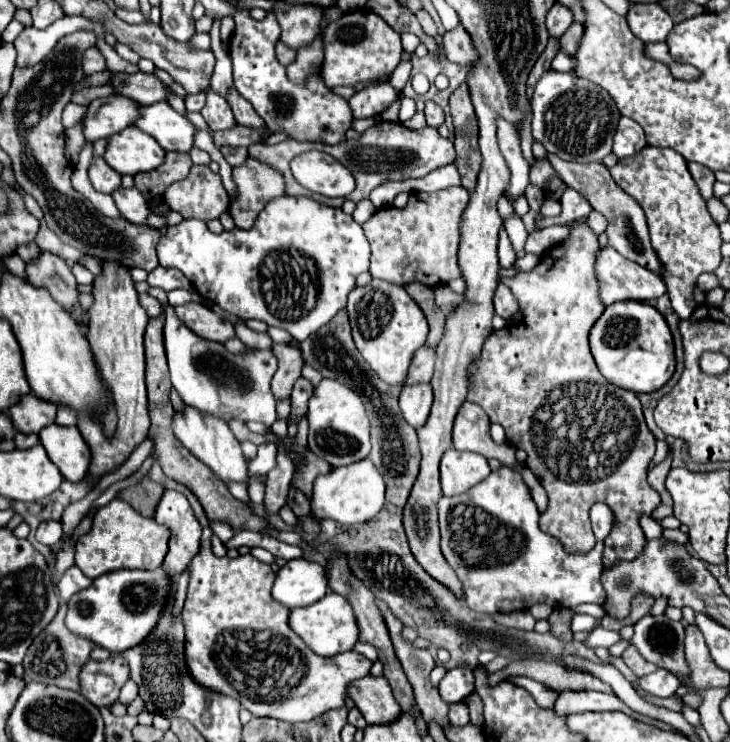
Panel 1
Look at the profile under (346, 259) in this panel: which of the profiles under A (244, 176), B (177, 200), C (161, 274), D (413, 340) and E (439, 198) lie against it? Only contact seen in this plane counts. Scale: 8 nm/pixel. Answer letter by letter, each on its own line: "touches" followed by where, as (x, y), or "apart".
A: touches (259, 213)
B: touches (196, 219)
C: touches (179, 271)
D: touches (347, 296)
E: touches (369, 245)

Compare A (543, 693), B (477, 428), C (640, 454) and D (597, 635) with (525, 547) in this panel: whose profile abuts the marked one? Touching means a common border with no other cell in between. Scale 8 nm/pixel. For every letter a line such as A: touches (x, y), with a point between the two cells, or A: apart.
A: apart
B: touches (510, 466)
C: touches (590, 524)
D: apart

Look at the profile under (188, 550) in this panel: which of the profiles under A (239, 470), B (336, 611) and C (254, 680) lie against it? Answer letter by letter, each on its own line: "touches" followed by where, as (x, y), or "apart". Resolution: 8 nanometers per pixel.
A: apart
B: apart
C: touches (199, 548)

